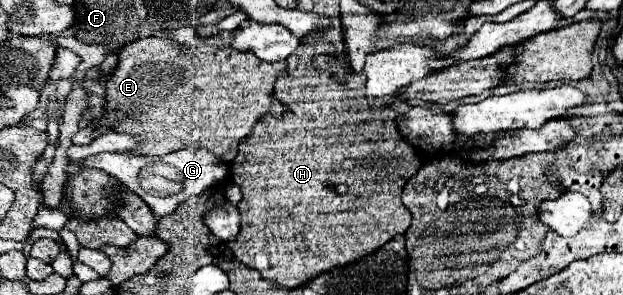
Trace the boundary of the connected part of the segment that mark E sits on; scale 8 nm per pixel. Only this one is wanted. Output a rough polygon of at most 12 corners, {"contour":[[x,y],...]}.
{"contour":[[160,37],[126,43],[106,77],[114,131],[162,157],[230,163],[284,61]]}

